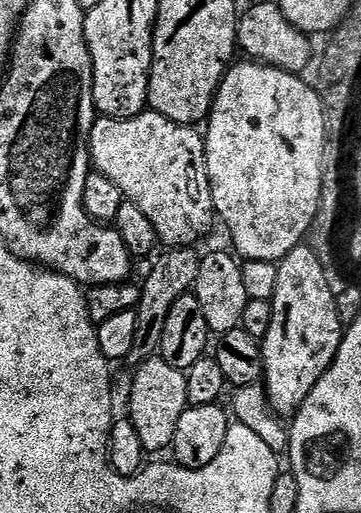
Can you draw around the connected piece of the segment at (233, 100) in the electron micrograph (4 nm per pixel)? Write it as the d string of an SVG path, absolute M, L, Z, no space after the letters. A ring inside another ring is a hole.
M236 61L228 69L215 93L211 112L207 115L203 139L205 164L213 192L215 212L218 221L224 222L228 232L231 233L231 242L235 245L234 253L243 260L265 260L278 264L289 252L293 252L293 248L297 248L306 239L307 230L313 224L313 216L317 212L319 203L324 201L323 171L325 169L325 147L329 142L329 114L323 111L324 99L313 88L309 88L309 84L305 84L300 75L290 74L272 66L264 66L262 62L242 61Z

